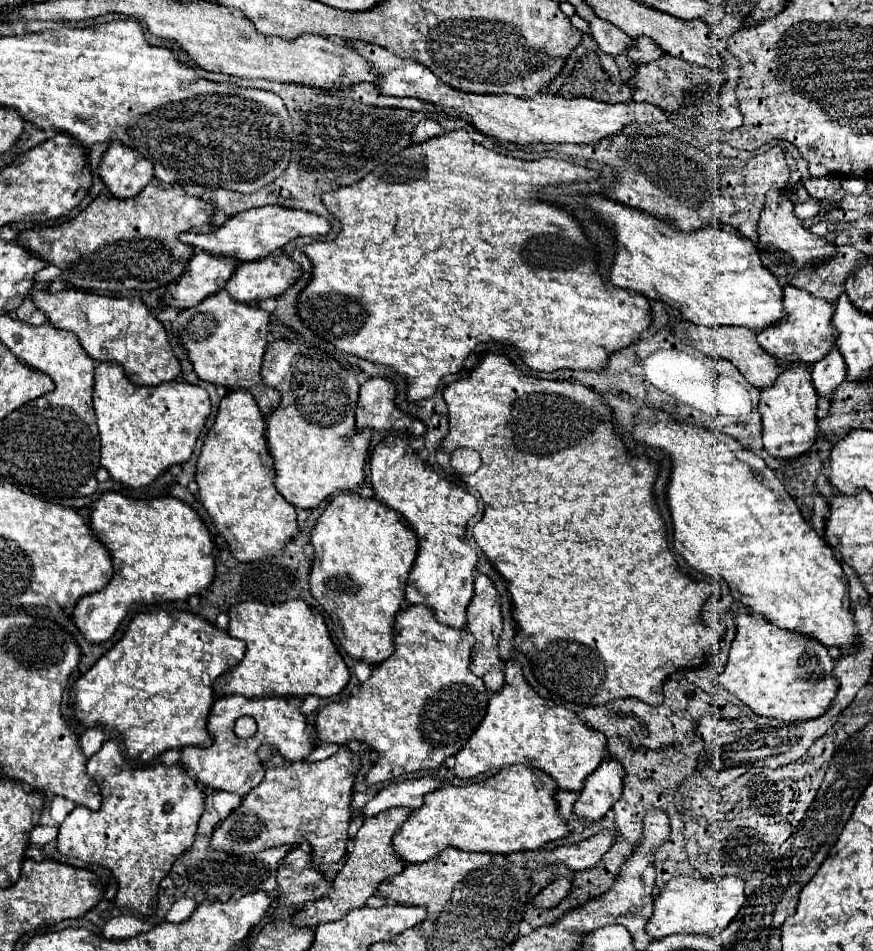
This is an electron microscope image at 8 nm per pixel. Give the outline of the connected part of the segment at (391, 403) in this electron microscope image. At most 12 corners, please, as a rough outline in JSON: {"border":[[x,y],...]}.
{"border":[[367,380],[355,408],[357,430],[421,430],[397,408],[395,384]]}

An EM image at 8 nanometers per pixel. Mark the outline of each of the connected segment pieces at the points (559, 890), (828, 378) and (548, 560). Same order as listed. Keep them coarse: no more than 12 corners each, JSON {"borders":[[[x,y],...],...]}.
{"borders":[[[557,878],[543,888],[533,906],[555,908],[571,892],[567,878]],[[837,348],[815,362],[811,382],[815,392],[833,400],[847,378],[845,360]],[[487,354],[437,448],[515,644],[575,706],[663,702],[721,630],[659,466],[587,386]]]}

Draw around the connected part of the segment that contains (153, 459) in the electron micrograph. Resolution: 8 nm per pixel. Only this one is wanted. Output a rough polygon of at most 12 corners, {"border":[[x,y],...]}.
{"border":[[95,368],[101,466],[131,488],[183,464],[211,414],[189,382]]}

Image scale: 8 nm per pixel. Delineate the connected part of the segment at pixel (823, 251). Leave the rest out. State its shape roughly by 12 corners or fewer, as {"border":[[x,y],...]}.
{"border":[[771,190],[757,248],[777,278],[815,268],[837,246],[803,226]]}

